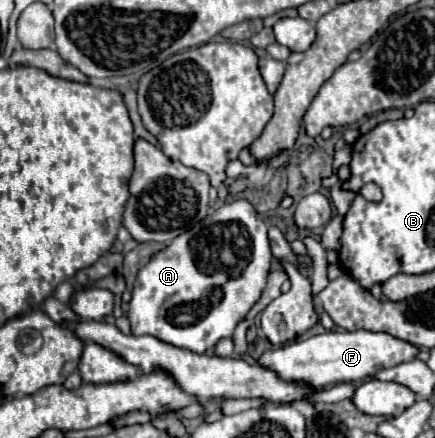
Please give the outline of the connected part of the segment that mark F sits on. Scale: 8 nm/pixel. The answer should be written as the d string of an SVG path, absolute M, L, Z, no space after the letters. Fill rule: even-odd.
M368 330L356 332L324 332L310 336L300 342L284 344L276 350L266 350L256 362L276 372L280 380L286 382L306 382L314 388L328 388L338 382L360 382L372 378L382 368L390 368L408 360L414 360L418 348L410 342L390 338L390 334L374 334Z

